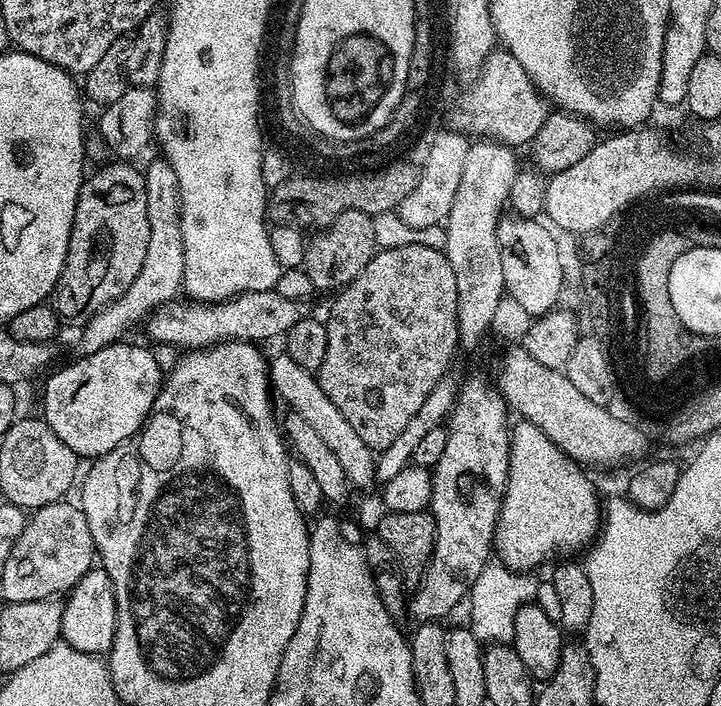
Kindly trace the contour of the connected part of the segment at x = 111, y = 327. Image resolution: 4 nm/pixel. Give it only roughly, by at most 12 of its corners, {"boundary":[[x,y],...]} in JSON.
{"boundary":[[144,172],[150,242],[130,290],[83,325],[77,353],[123,341],[184,287],[178,178]]}

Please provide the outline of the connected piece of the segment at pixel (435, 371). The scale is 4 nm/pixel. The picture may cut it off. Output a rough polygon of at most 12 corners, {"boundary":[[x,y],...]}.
{"boundary":[[438,248],[380,250],[335,293],[318,379],[383,450],[449,375]]}

